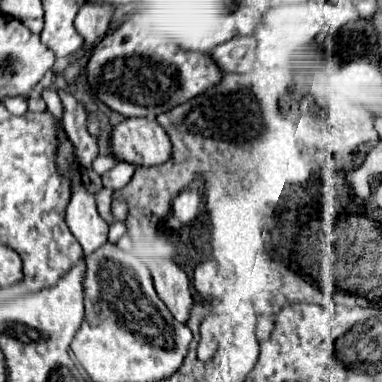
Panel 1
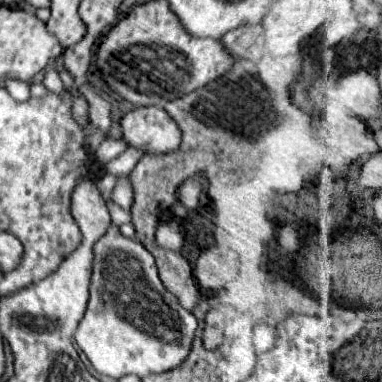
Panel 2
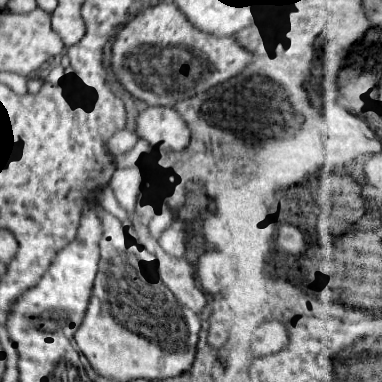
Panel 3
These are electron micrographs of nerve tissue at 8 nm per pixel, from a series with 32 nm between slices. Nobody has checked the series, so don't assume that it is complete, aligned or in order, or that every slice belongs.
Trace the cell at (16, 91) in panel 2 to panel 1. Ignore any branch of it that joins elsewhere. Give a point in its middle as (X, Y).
(19, 107)

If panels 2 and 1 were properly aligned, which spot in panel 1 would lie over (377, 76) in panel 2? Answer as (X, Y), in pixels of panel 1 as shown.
(380, 64)

